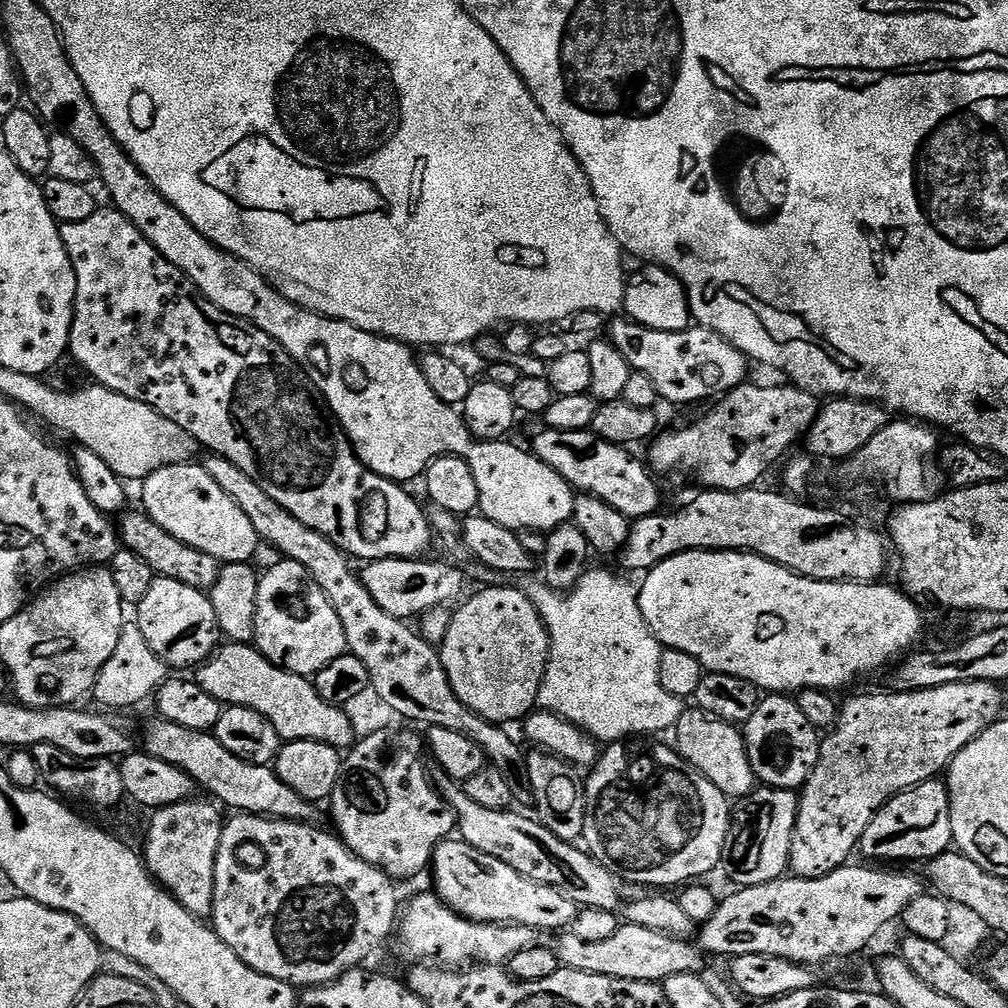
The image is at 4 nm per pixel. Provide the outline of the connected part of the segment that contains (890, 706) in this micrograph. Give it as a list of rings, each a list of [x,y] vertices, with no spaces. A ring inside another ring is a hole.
[[[974,680],[917,692],[872,692],[869,696],[856,696],[845,704],[843,701],[839,721],[823,737],[820,760],[802,789],[792,843],[791,871],[799,879],[813,880],[845,867],[851,861],[848,859],[852,851],[859,849],[866,828],[885,803],[901,792],[937,779],[978,734],[1001,719],[1004,692],[1000,688],[1003,687],[991,680]]]

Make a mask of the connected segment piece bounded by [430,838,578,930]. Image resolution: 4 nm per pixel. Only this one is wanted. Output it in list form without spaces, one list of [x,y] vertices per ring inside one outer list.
[[[449,838],[436,847],[432,855],[430,873],[436,879],[435,895],[459,916],[465,916],[476,924],[525,924],[528,928],[571,929],[576,920],[578,906],[564,892],[554,886],[536,884],[530,878],[518,874],[506,862],[498,862],[482,850],[474,850],[459,838]]]

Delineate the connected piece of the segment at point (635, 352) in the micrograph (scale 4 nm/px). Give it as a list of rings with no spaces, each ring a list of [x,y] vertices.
[[[627,318],[616,319],[620,320],[616,320],[612,324],[612,333],[610,333],[612,345],[626,358],[633,372],[646,374],[654,381],[661,401],[669,400],[672,404],[696,404],[699,400],[712,399],[715,401],[717,398],[727,396],[738,385],[749,379],[750,361],[748,357],[739,352],[729,340],[722,338],[718,333],[712,332],[708,328],[693,326],[687,328],[685,332],[666,334],[662,330],[650,330],[646,326],[635,324]]]

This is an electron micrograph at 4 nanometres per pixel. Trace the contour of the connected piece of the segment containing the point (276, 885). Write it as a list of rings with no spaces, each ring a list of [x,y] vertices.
[[[236,814],[233,815],[233,820],[229,819],[224,825],[222,830],[222,838],[220,839],[220,845],[218,846],[218,858],[214,862],[214,902],[212,903],[212,911],[210,913],[210,924],[211,927],[215,928],[218,938],[222,938],[222,942],[226,942],[226,946],[230,946],[230,950],[234,950],[234,954],[238,954],[238,958],[242,958],[242,962],[246,962],[257,974],[266,974],[270,978],[278,978],[282,982],[293,986],[299,986],[301,989],[307,990],[309,988],[315,988],[322,984],[332,984],[342,974],[346,974],[352,968],[359,968],[365,962],[371,952],[376,952],[384,943],[388,940],[388,935],[393,935],[394,929],[398,924],[398,913],[402,908],[402,900],[396,897],[397,885],[394,883],[393,877],[386,875],[381,868],[375,868],[373,864],[367,864],[362,858],[358,858],[354,853],[342,843],[340,837],[333,834],[331,831],[323,832],[320,828],[315,828],[315,823],[312,822],[301,822],[298,820],[274,820],[270,816],[250,816],[247,814]]]

